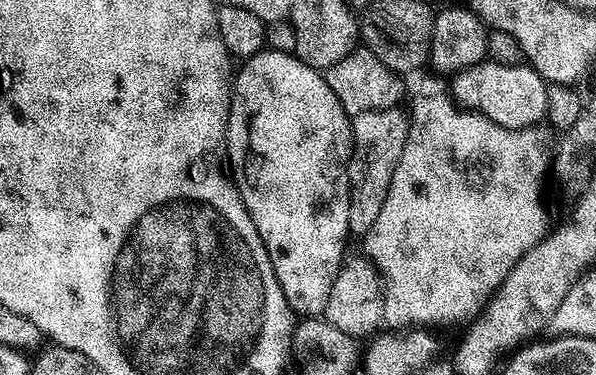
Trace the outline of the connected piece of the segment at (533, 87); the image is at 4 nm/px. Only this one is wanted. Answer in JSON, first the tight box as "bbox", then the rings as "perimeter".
{"bbox":[451,60,548,130],"perimeter":[[[486,60],[452,75],[451,82],[451,97],[458,107],[487,116],[503,128],[527,130],[546,117],[548,85],[528,64],[504,66]]]}

